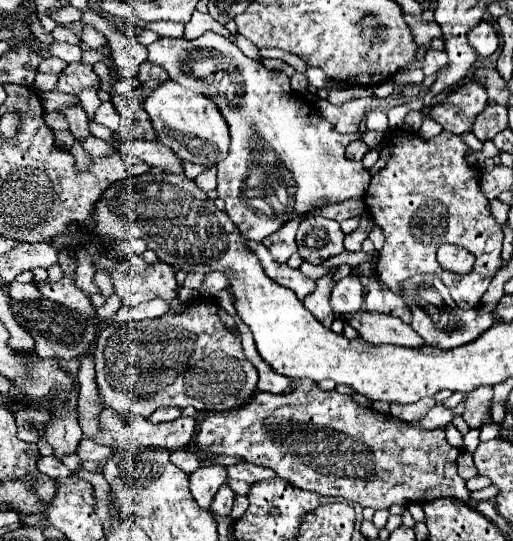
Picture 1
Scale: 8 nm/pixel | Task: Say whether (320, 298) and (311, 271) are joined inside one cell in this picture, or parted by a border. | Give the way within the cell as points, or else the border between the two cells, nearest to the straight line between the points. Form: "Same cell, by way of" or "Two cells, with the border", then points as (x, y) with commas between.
Two cells, with the border (315, 281), (318, 280), (320, 276), (328, 274), (328, 272), (330, 272), (330, 268)

